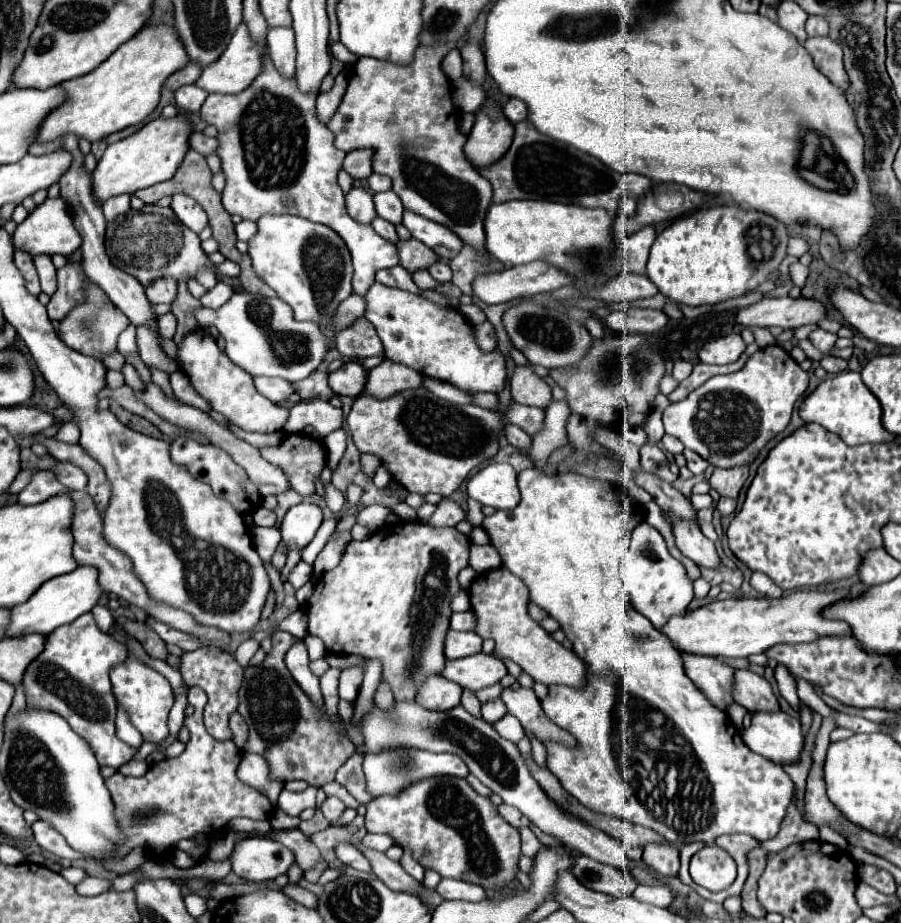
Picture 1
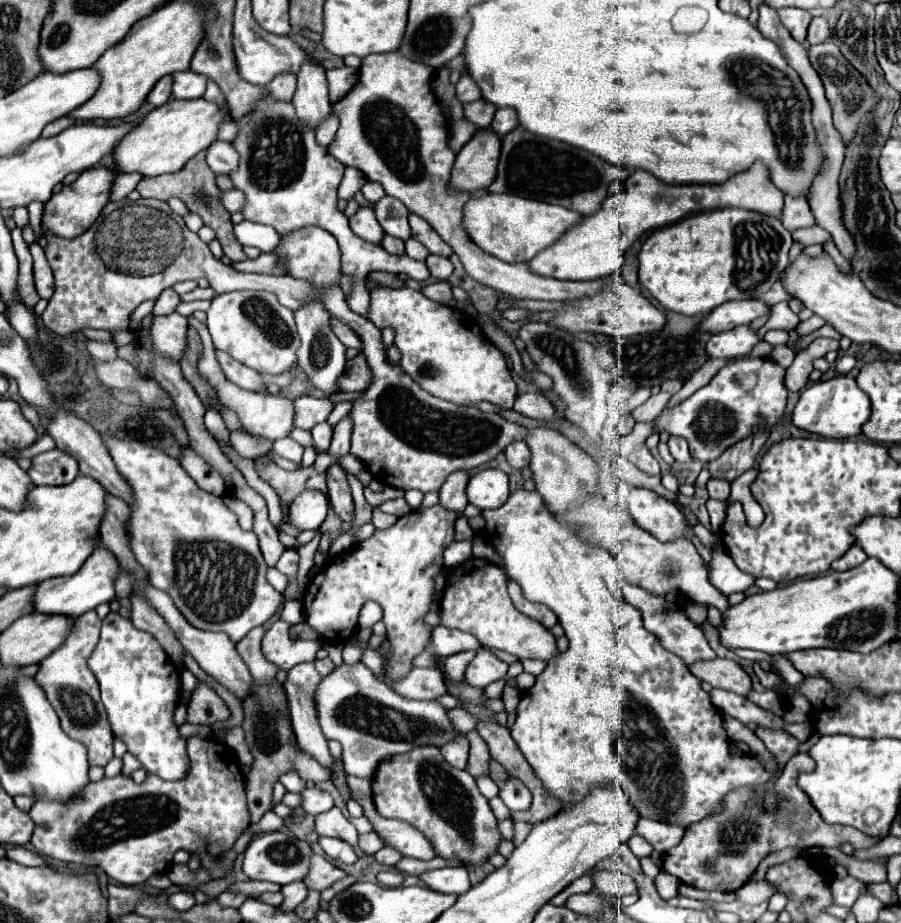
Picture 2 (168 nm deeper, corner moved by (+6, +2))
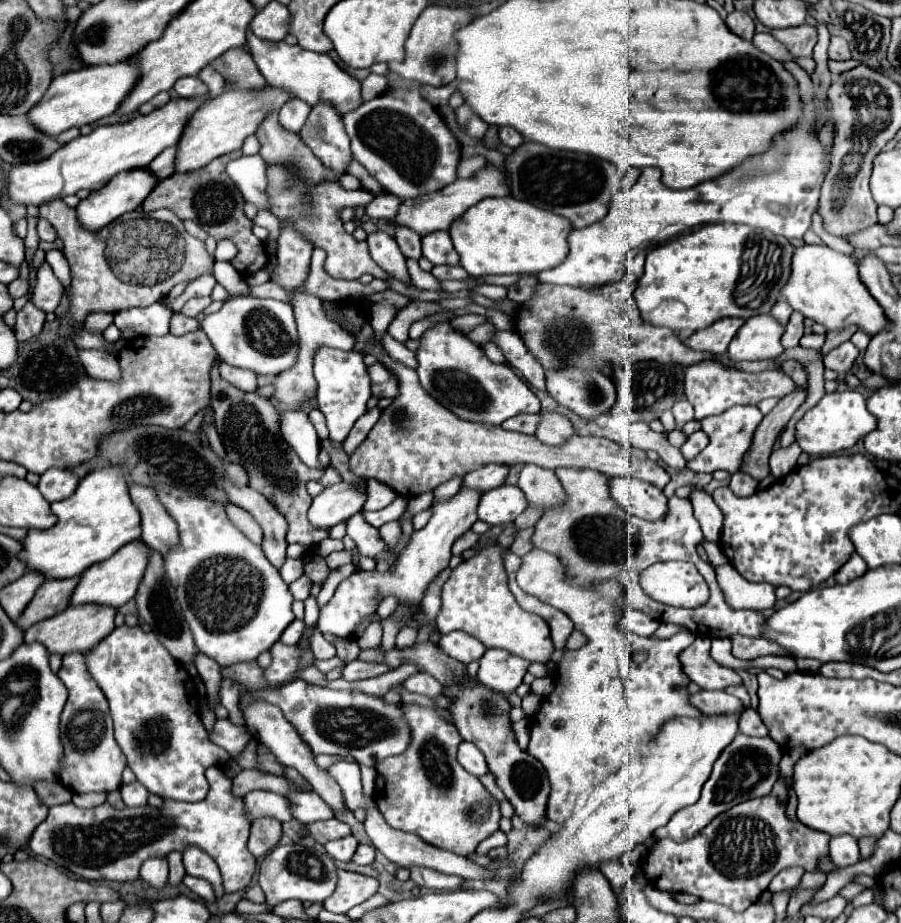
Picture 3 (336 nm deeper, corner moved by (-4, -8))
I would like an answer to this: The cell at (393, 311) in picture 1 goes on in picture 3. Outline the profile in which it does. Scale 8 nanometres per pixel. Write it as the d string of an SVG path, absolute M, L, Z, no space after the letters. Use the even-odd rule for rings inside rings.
M450 322L432 324L420 338L416 350L420 386L442 406L462 420L502 424L518 414L540 412L540 400L534 392L512 372L508 364L494 364L484 350L466 334L454 330Z

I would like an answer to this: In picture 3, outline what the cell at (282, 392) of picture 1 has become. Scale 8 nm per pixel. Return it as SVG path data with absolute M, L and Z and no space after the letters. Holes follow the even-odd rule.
M220 362L220 374L222 378L226 378L232 386L240 388L242 392L256 392L258 382L256 382L256 374L250 370L242 370L242 368L234 368L226 362Z

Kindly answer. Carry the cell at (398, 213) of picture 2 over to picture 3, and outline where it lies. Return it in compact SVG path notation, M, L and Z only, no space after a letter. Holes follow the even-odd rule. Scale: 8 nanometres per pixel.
M396 224L396 242L402 250L402 254L406 258L420 258L422 256L422 250L420 250L420 236L412 230L412 228L406 228L406 226L398 226Z

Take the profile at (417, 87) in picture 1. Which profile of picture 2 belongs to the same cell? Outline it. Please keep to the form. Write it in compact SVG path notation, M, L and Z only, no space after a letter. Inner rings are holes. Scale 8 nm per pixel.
M398 52L366 56L360 66L360 80L354 90L350 90L332 106L340 120L340 128L328 152L340 160L340 164L358 168L368 180L382 184L384 192L402 200L412 214L422 216L440 234L440 238L452 246L466 272L476 282L512 298L532 300L574 300L600 292L604 286L600 280L562 282L556 278L536 276L528 264L508 264L496 260L486 252L480 252L480 248L476 248L476 244L464 236L460 226L462 208L466 200L476 194L448 194L448 180L456 154L448 146L448 120L430 90L432 74L434 70L426 64L412 62Z

